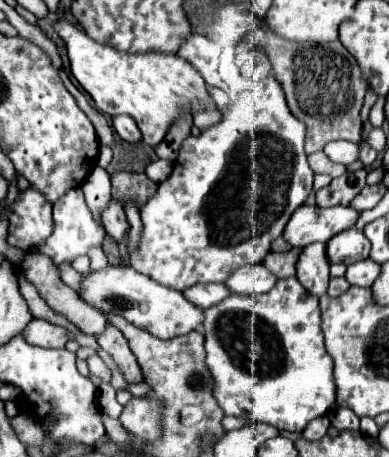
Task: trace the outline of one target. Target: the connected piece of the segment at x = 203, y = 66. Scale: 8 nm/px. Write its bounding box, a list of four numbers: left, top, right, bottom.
[177,32,221,86]

